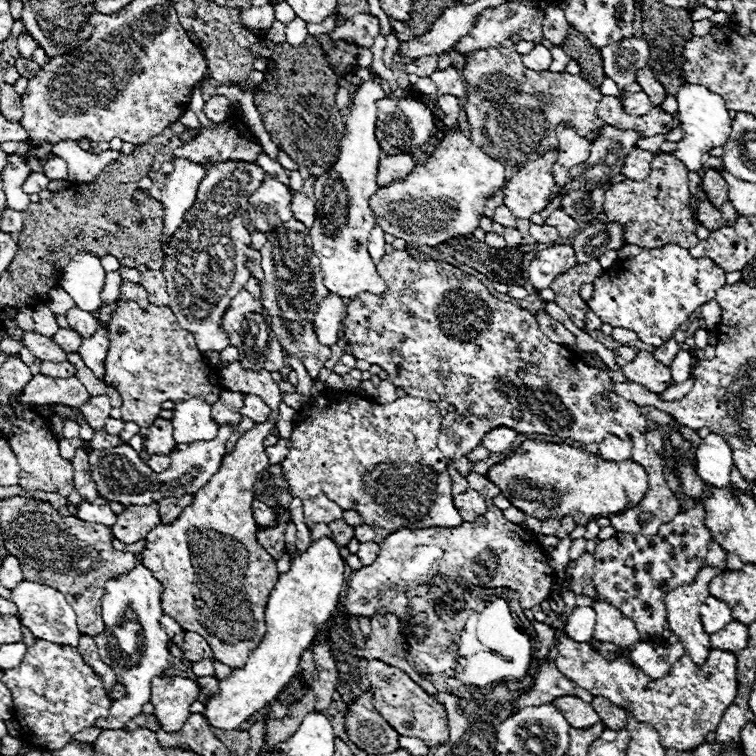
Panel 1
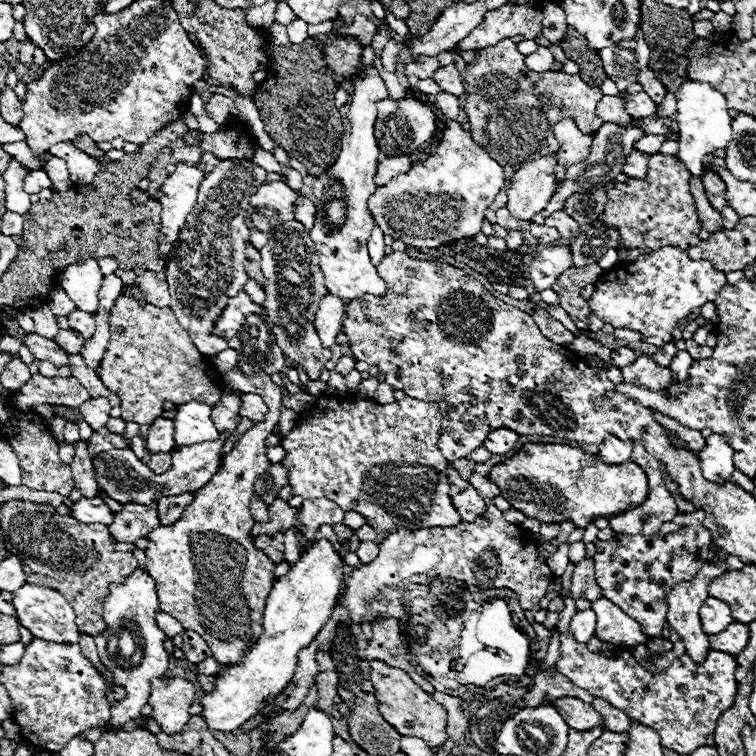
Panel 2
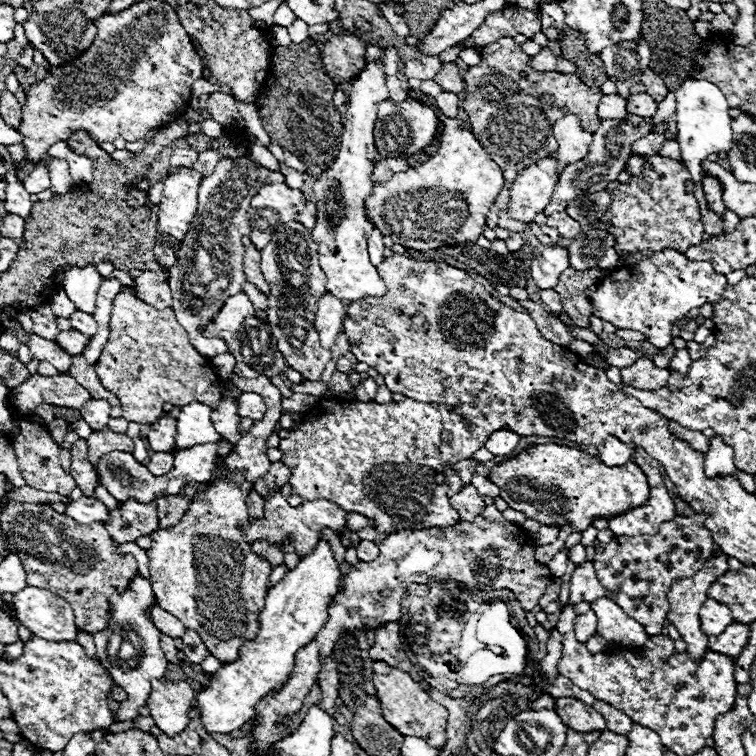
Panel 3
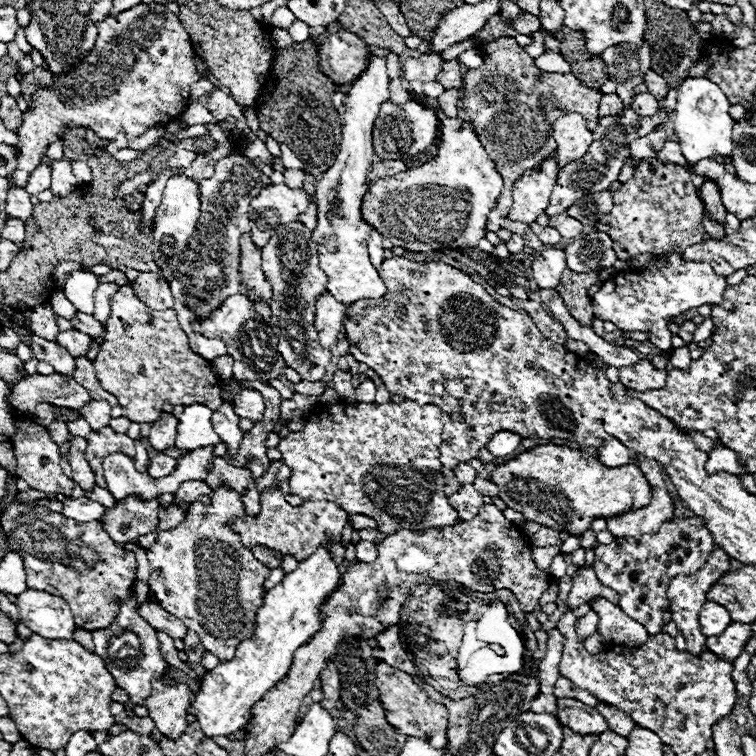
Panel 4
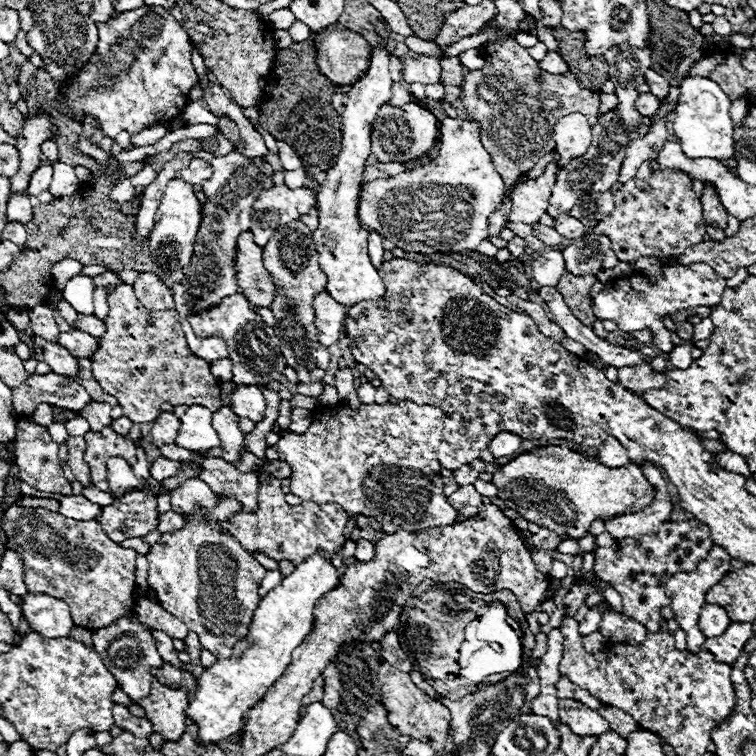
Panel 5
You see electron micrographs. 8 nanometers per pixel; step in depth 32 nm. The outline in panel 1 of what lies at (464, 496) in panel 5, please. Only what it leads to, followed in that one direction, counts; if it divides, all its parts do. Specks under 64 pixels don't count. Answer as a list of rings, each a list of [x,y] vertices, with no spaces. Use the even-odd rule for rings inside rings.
[[[468,488],[466,492],[454,496],[454,504],[456,504],[456,508],[458,508],[464,522],[474,522],[478,516],[482,516],[486,512],[484,498],[472,488]]]

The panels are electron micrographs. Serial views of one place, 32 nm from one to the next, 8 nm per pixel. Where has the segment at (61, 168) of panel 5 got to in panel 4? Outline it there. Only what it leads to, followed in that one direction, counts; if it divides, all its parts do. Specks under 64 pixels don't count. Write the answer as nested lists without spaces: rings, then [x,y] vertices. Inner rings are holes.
[[[52,160],[50,162],[50,174],[52,174],[52,188],[50,192],[54,196],[68,196],[72,194],[72,190],[76,190],[78,182],[72,174],[72,168],[66,160]]]

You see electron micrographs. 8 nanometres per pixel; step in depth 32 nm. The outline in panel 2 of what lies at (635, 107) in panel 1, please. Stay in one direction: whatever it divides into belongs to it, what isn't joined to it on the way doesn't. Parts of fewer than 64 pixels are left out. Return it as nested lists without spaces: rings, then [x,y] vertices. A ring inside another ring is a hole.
[[[638,92],[638,94],[628,94],[624,96],[624,108],[630,116],[636,116],[636,118],[644,118],[644,116],[650,116],[654,114],[656,110],[656,104],[652,104],[650,96],[646,92]]]

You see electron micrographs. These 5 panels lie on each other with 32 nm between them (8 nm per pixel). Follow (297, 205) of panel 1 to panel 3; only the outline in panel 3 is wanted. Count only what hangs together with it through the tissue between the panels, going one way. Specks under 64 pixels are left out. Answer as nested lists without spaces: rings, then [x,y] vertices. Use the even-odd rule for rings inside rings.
[[[306,202],[304,204],[304,208],[300,210],[300,214],[296,216],[296,220],[300,222],[300,224],[304,224],[308,230],[312,230],[314,228],[314,222],[316,222],[316,206],[314,206],[314,202]]]

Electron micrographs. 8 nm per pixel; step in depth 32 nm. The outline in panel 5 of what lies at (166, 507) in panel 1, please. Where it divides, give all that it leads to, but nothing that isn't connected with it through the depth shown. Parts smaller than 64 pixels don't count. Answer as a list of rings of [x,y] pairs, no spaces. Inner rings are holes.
[[[168,510],[168,512],[159,516],[159,524],[157,529],[161,533],[175,532],[184,526],[185,518],[180,512]]]

